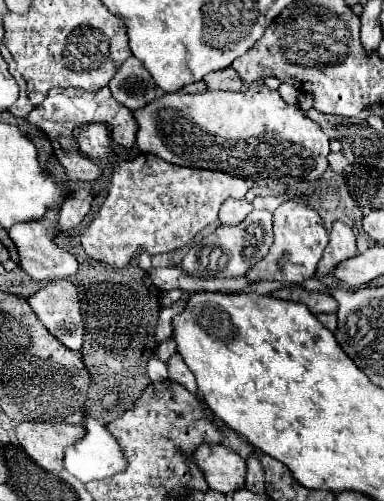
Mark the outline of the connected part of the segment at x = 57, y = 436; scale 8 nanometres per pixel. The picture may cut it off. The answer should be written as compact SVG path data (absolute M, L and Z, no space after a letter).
M22 422L16 428L16 446L32 462L46 472L62 470L64 448L84 436L84 426L50 424L50 422Z

